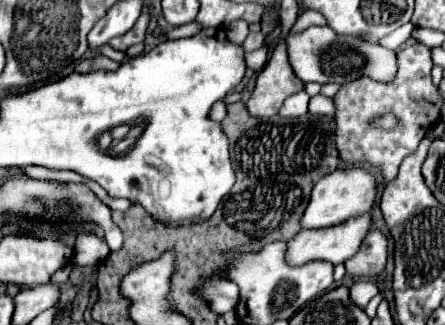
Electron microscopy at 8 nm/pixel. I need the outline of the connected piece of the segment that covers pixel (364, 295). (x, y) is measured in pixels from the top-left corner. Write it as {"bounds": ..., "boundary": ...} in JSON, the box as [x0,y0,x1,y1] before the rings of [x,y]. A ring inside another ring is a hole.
{"bounds":[349,281,379,309],"boundary":[[[357,281],[357,283],[353,283],[353,285],[349,287],[349,293],[351,293],[353,303],[357,303],[357,307],[365,309],[367,303],[379,293],[379,289],[377,289],[377,285],[371,283],[371,281]]]}

